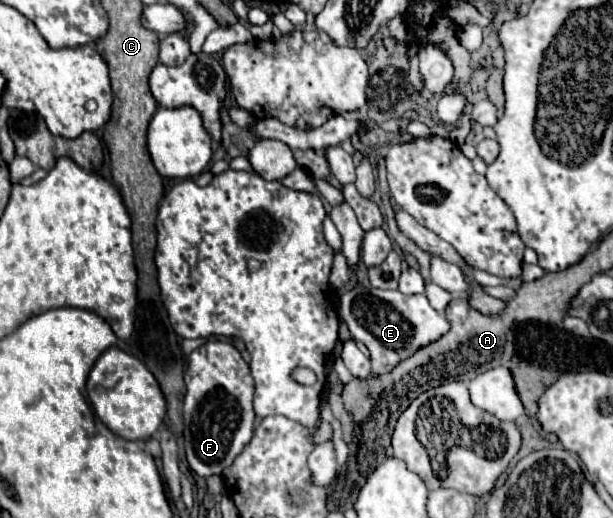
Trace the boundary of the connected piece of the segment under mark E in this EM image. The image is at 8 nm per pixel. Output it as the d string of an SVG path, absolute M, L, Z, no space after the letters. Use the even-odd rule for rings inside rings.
M357 285L341 297L339 317L347 323L351 337L365 343L371 355L371 373L375 377L389 373L399 361L405 361L423 345L437 341L449 331L449 321L445 315L437 313L425 295L405 295L399 291L365 289Z

